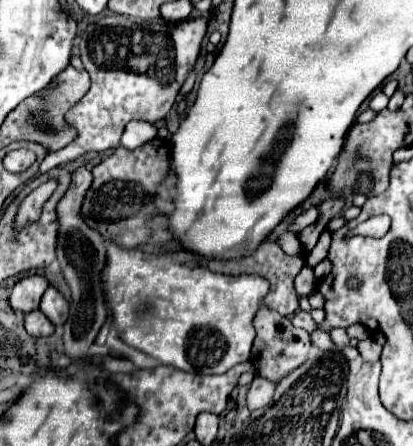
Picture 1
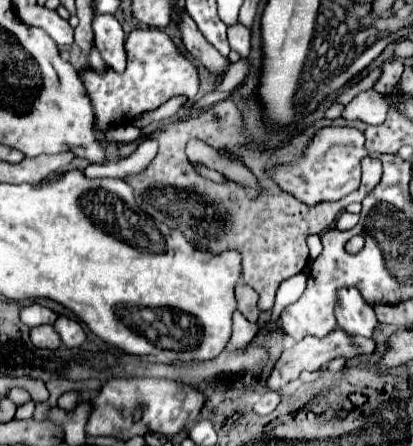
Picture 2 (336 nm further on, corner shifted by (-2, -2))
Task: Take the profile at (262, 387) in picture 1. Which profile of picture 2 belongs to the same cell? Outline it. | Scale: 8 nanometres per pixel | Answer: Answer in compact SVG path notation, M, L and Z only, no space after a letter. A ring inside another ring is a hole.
M267 392L267 394L263 394L261 398L259 398L259 402L255 404L255 412L257 414L261 414L261 416L265 416L265 414L269 414L269 412L273 412L275 410L275 406L279 404L279 394L277 392Z

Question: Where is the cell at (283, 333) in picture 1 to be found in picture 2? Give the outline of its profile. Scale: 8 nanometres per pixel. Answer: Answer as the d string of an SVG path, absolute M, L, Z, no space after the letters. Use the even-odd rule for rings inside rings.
M237 284L235 288L235 298L237 298L237 310L249 320L249 322L259 322L261 310L257 308L257 292L249 288L247 284Z

